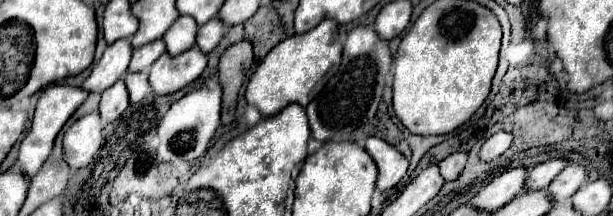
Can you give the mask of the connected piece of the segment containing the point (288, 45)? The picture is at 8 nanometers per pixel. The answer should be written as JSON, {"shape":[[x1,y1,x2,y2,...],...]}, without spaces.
{"shape":[[323,19,315,29,281,41,267,53,257,71,251,75,245,89,247,103,255,105,263,117,279,113,289,103,299,103,305,107,315,83,327,73,329,67,339,63,341,51,343,45,339,43,339,31,333,19]]}

